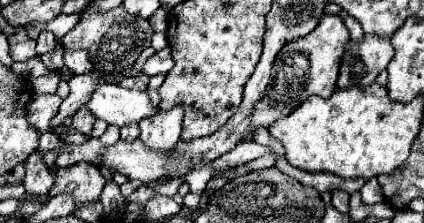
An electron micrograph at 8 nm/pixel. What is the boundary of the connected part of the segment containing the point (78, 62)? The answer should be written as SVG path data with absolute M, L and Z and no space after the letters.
M65 49L63 59L65 59L65 65L67 65L75 75L93 71L93 63L89 61L87 51L69 51L69 49Z

